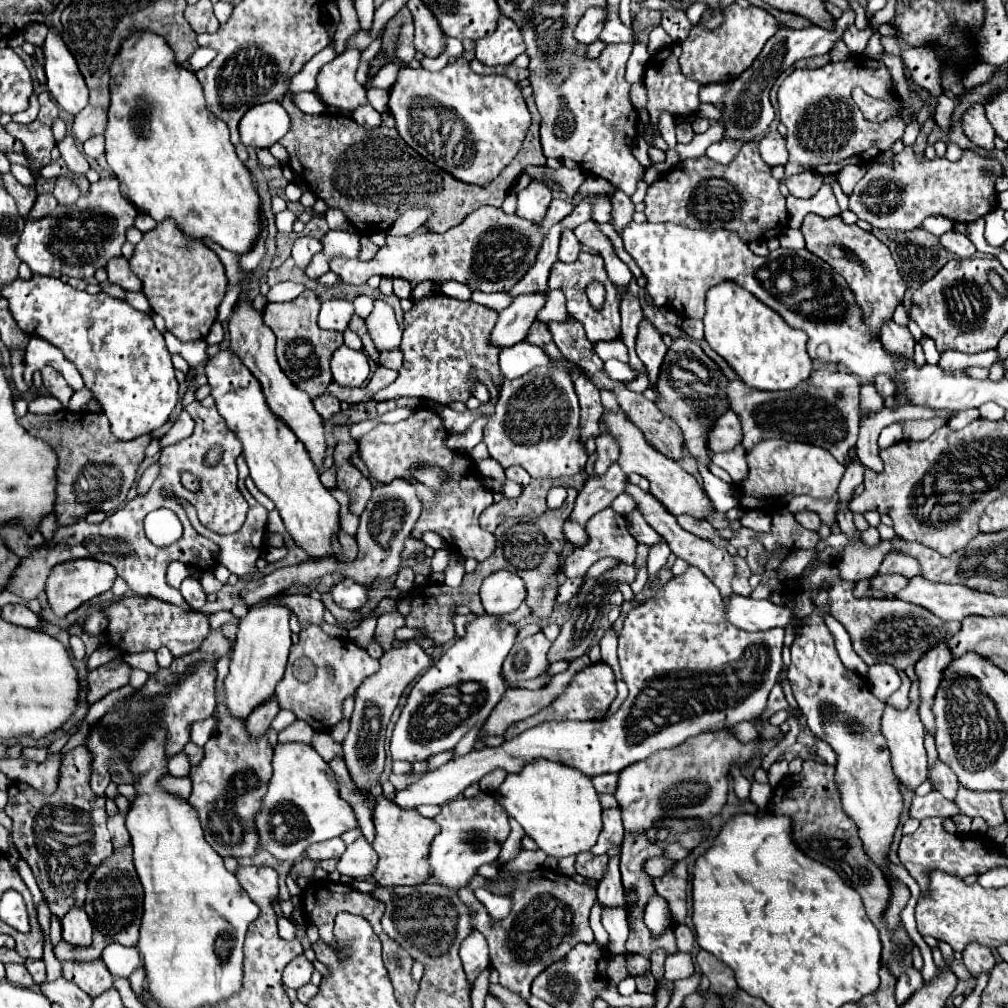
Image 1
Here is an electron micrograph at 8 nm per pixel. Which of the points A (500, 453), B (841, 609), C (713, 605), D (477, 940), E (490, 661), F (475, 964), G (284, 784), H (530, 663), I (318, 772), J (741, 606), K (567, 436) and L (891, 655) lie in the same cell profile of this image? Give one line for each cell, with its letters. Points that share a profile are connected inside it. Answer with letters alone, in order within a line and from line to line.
A K
B L
C
D F
E
G I
H
J

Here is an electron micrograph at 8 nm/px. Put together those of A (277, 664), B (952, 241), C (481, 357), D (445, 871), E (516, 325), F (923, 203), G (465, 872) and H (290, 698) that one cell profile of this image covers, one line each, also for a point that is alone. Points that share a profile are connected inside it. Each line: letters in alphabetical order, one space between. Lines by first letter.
A
B
C
D G
E
F
H

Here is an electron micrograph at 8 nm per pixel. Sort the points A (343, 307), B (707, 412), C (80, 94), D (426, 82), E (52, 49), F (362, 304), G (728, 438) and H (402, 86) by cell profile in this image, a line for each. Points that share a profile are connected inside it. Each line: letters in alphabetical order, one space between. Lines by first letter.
A
B
C E
D H
F
G

